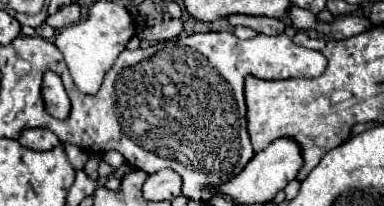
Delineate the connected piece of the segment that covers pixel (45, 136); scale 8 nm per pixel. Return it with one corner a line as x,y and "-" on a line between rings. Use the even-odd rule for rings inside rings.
42,128
24,130
24,134
18,138
18,142
30,150
52,150
54,146
60,144
56,134
52,134
50,130
42,130

